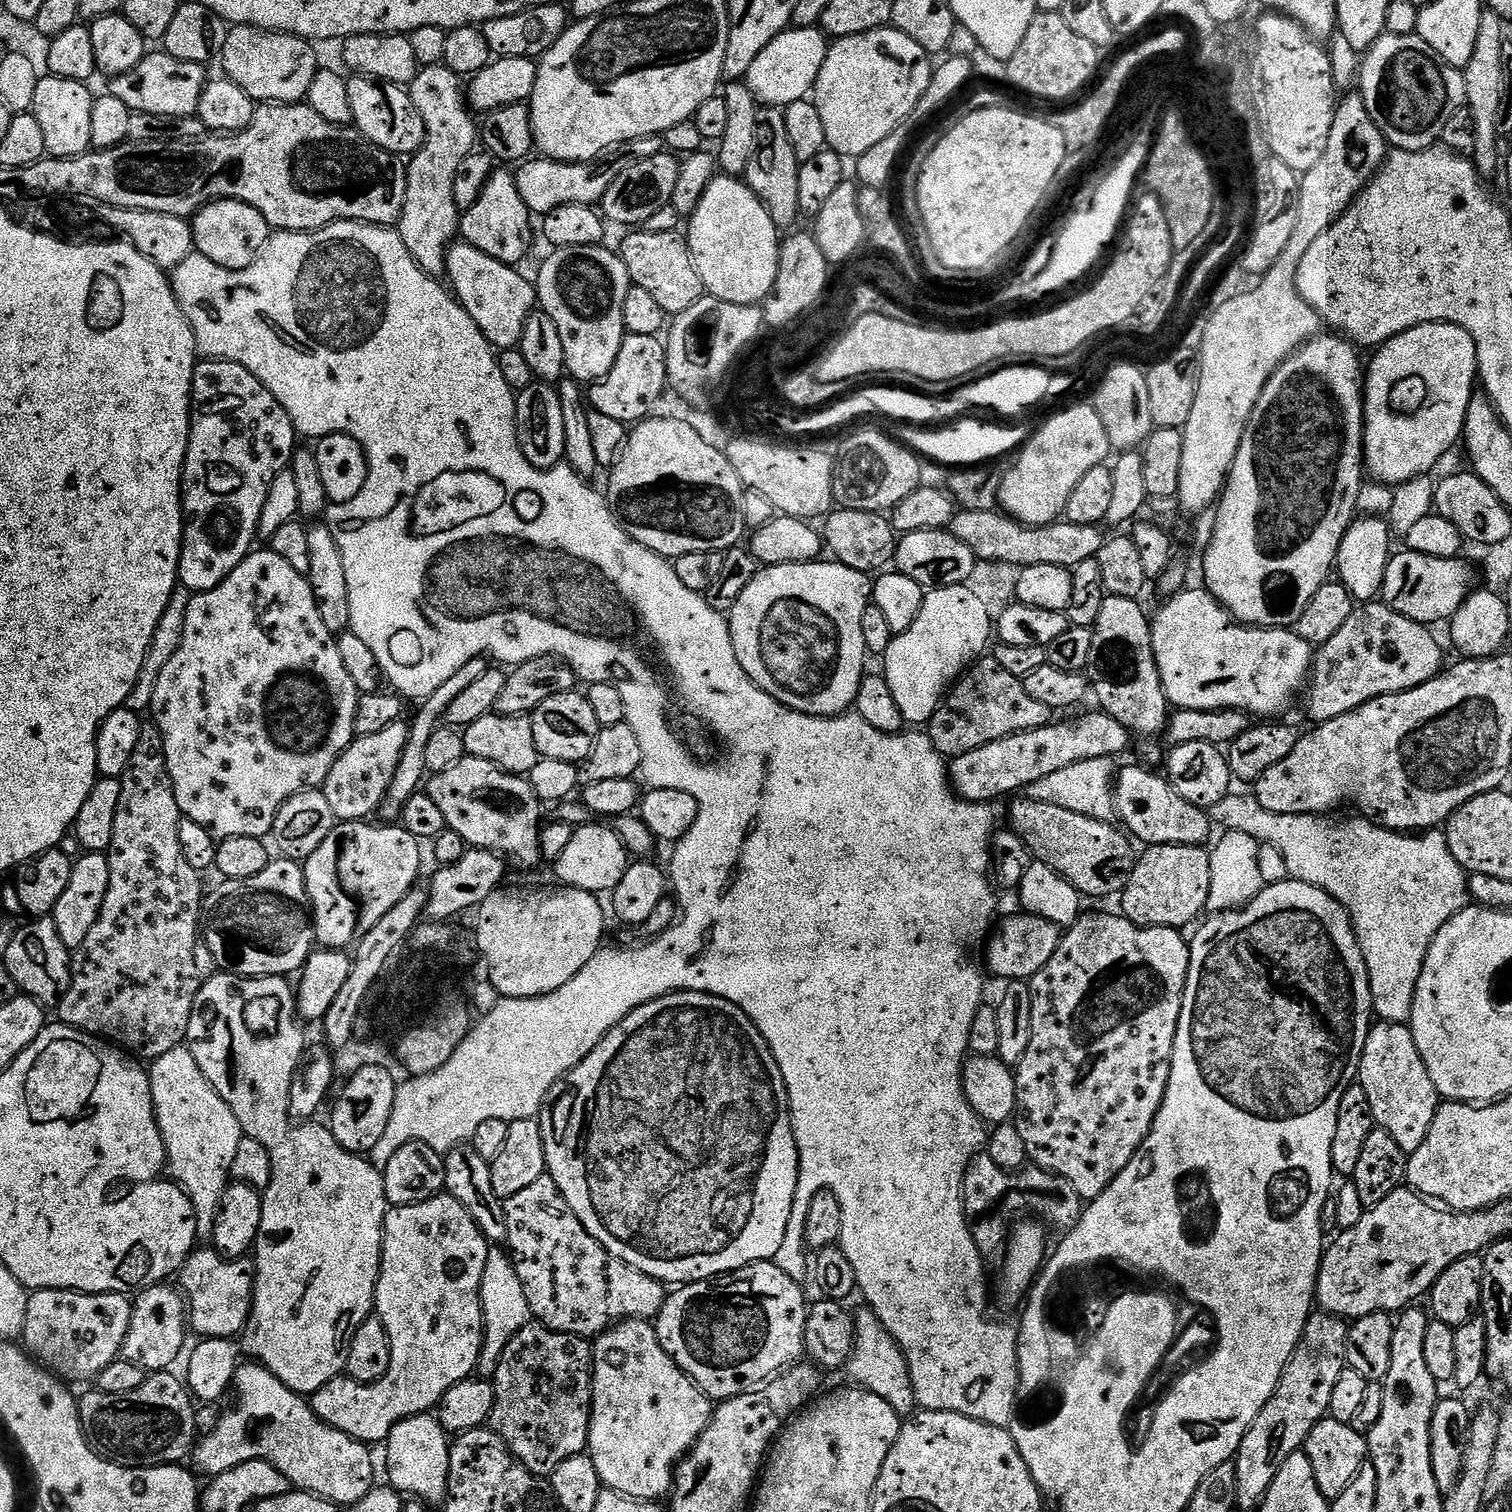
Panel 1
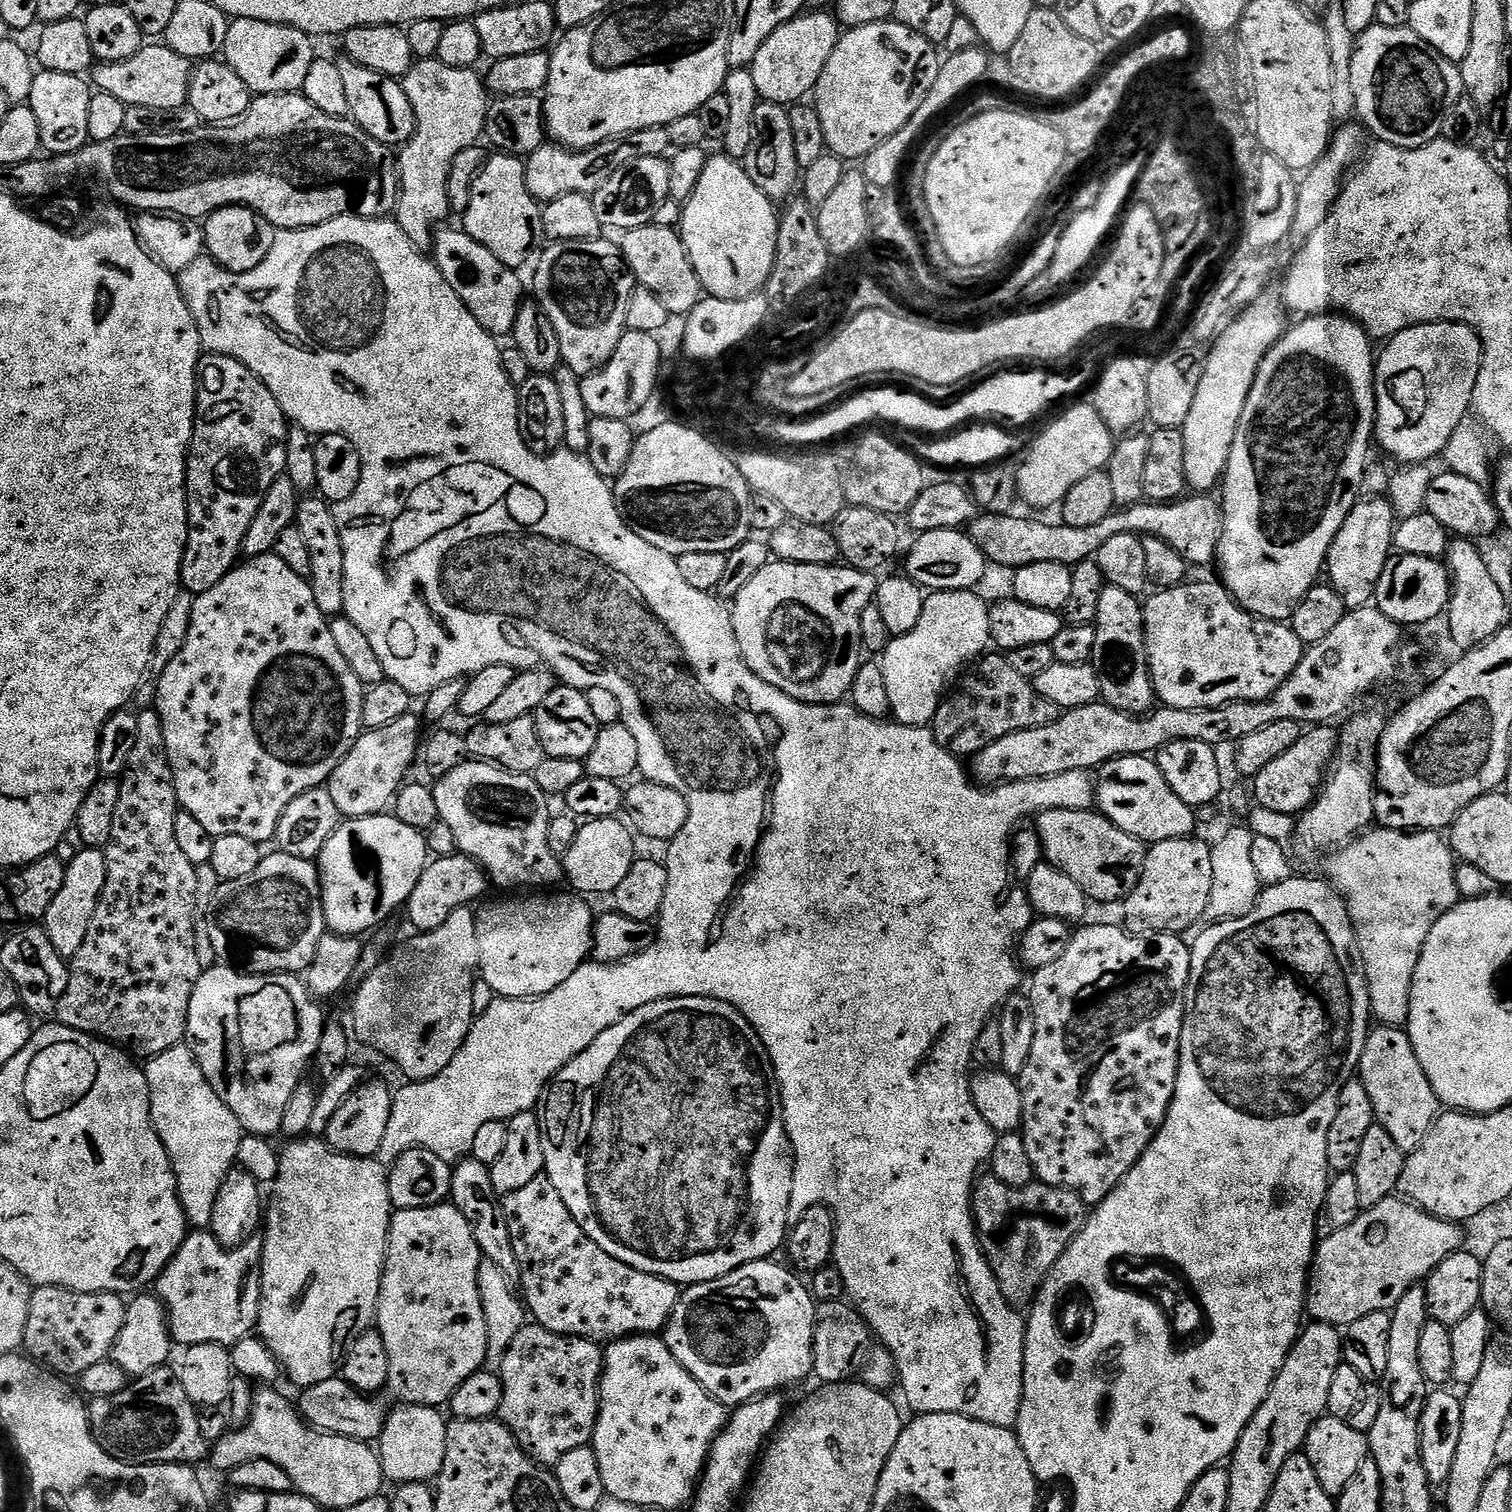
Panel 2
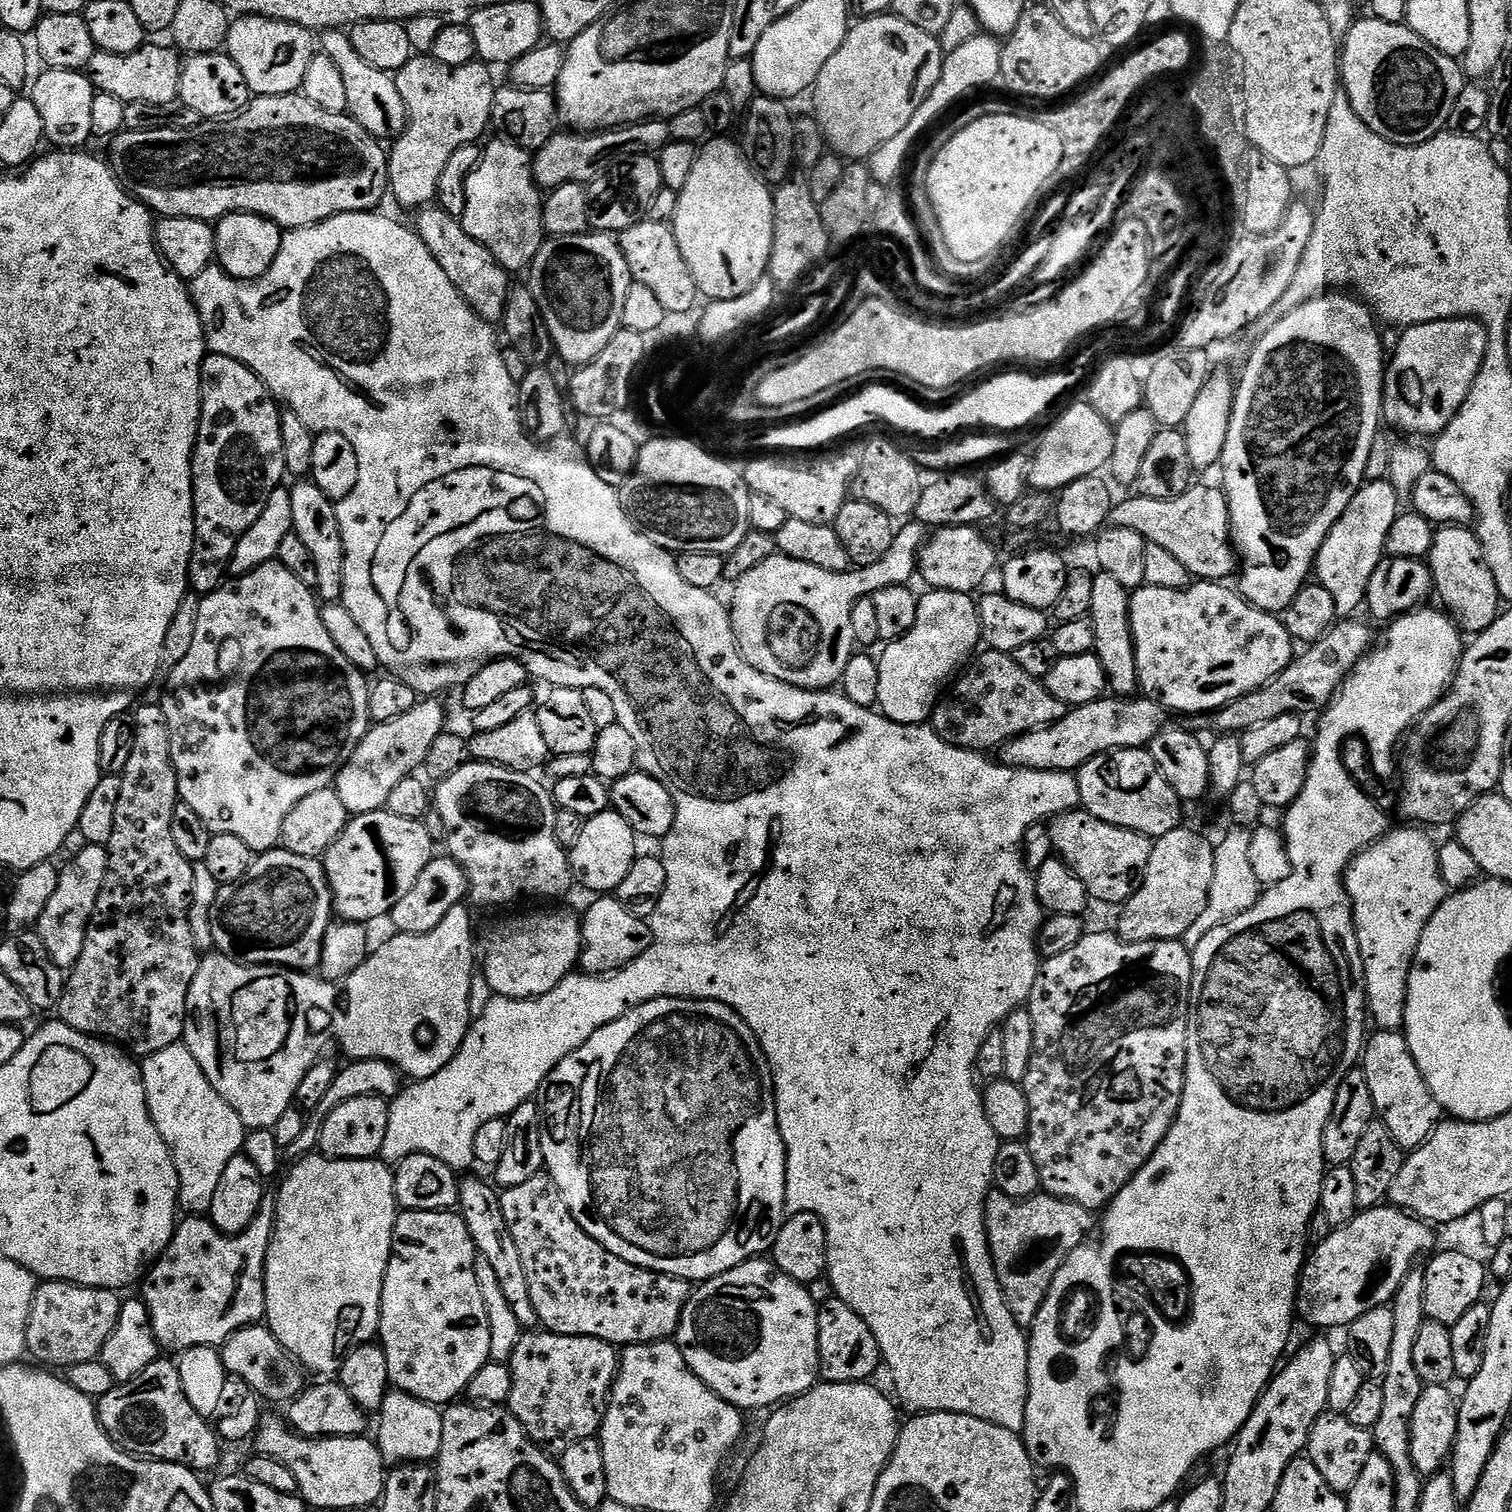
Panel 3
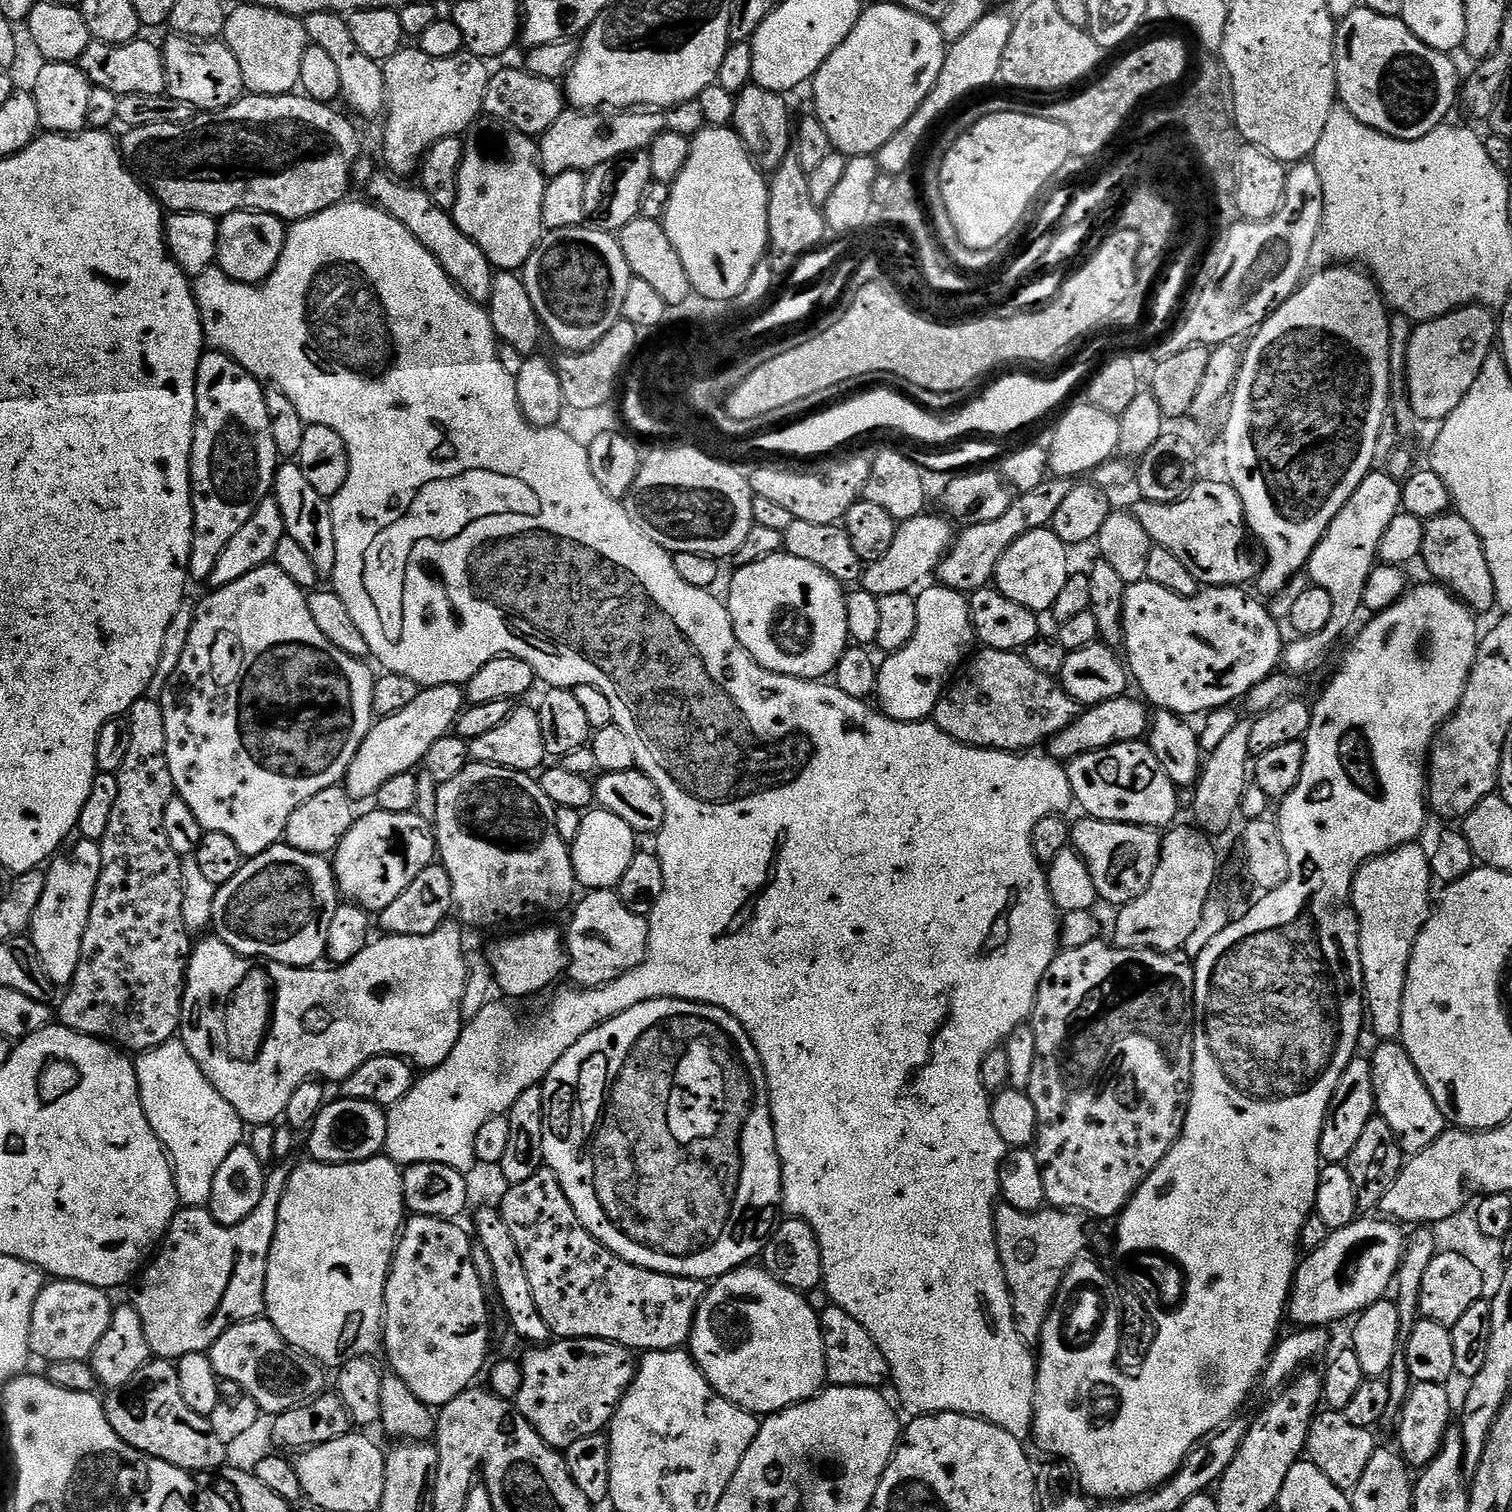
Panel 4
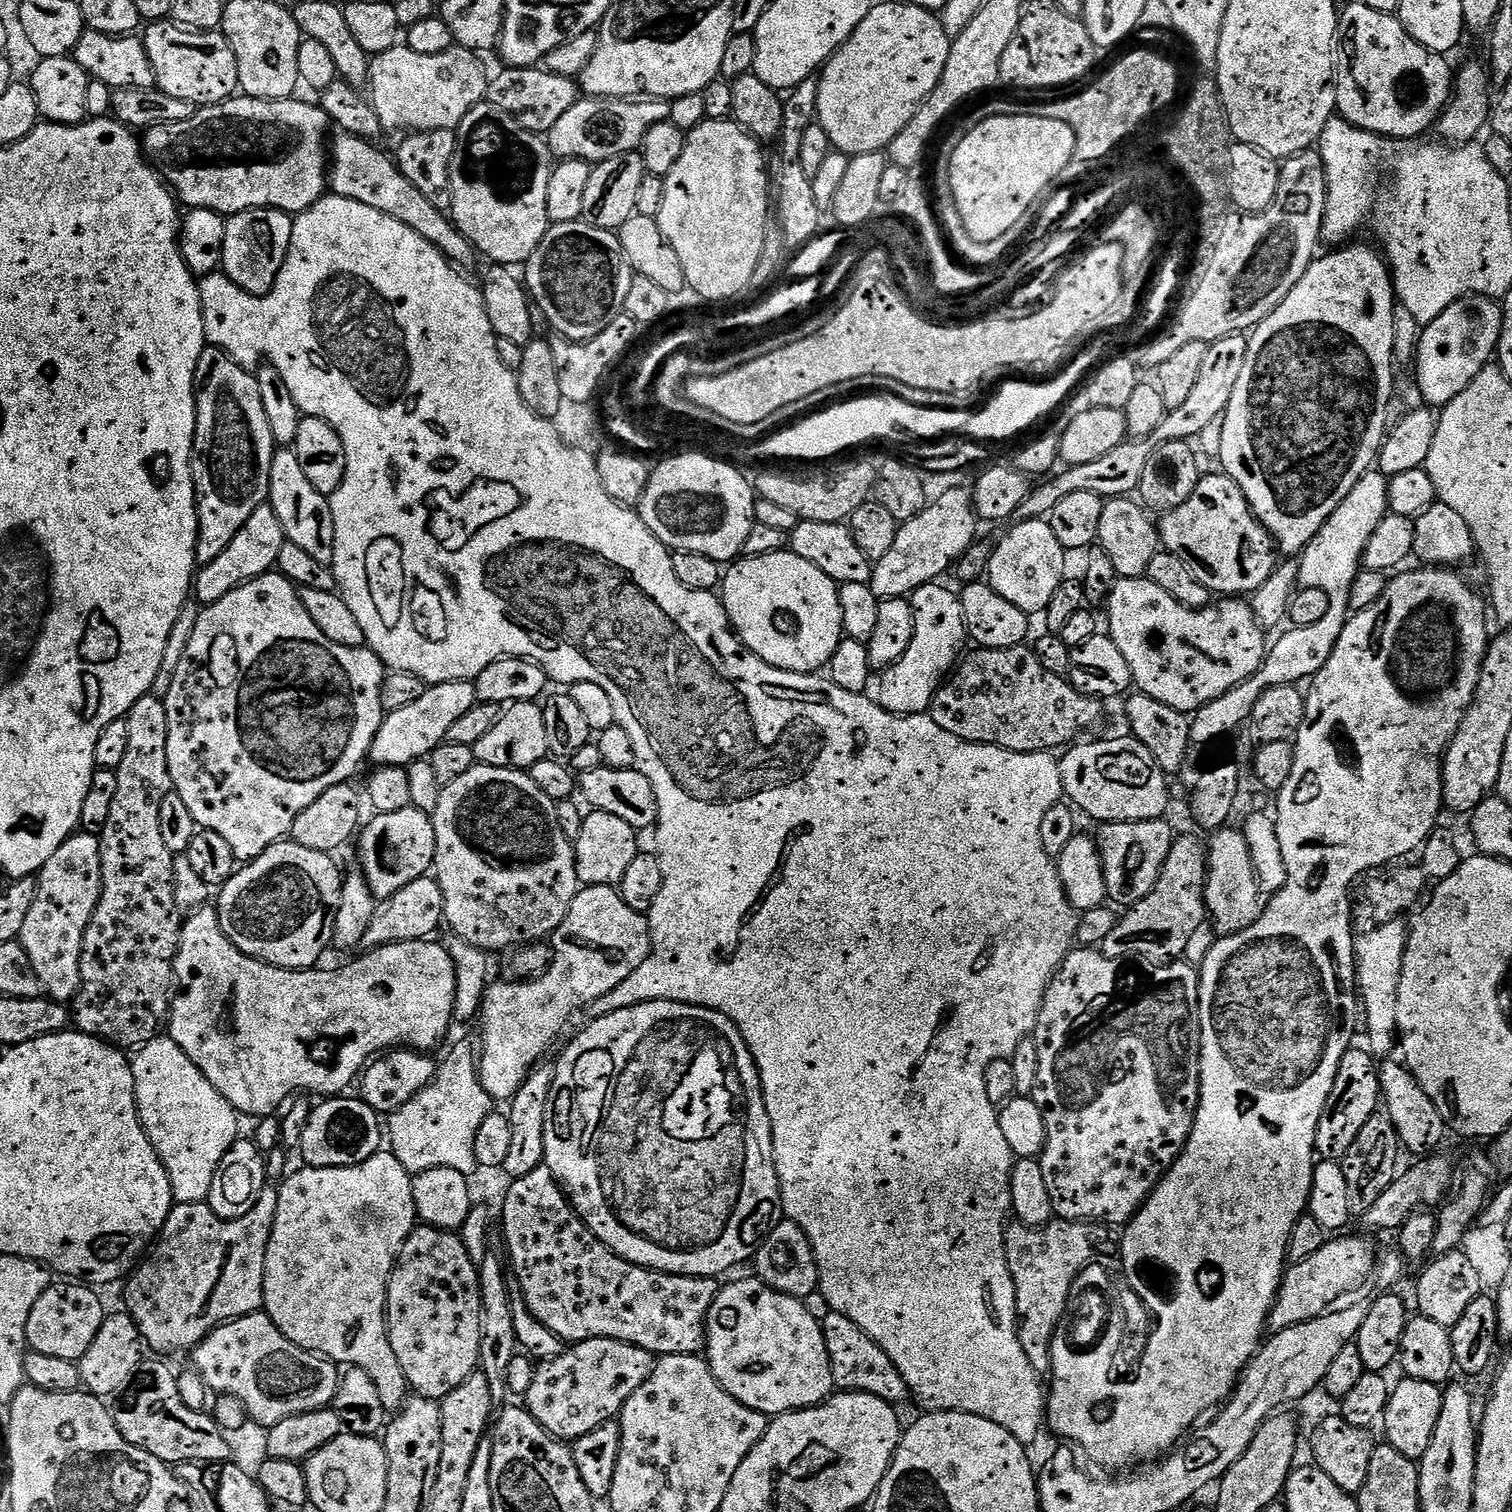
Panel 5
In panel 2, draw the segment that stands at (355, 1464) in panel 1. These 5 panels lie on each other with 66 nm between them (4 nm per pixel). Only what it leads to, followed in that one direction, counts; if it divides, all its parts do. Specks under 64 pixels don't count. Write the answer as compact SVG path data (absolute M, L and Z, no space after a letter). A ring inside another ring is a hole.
M264 1386L252 1400L252 1417L237 1432L228 1432L210 1448L210 1461L218 1471L231 1473L246 1462L265 1460L286 1470L293 1489L310 1498L321 1509L358 1506L366 1498L381 1495L385 1487L384 1471L377 1449L371 1443L322 1432L304 1421L300 1409L272 1386Z

